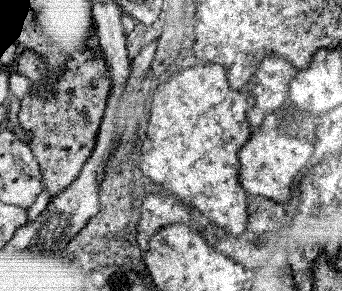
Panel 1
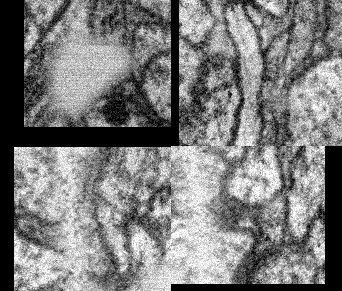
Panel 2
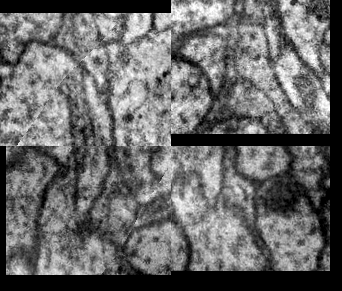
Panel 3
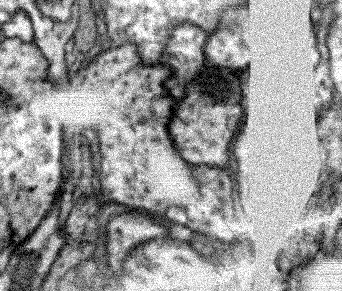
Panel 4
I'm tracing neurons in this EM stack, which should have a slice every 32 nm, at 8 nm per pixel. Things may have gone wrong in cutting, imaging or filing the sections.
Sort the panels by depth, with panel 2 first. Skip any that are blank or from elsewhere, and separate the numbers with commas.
2, 1, 4, 3

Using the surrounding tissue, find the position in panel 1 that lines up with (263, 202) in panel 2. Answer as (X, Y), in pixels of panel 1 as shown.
(326, 113)

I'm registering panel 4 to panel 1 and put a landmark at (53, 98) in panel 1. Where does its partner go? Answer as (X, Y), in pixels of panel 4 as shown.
(9, 140)

